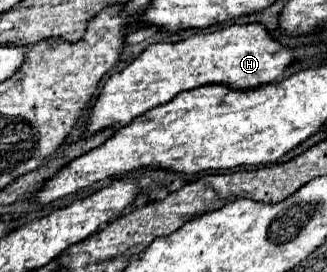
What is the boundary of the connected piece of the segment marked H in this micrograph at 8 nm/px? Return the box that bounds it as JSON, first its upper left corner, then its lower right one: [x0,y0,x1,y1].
[87,23,293,133]

